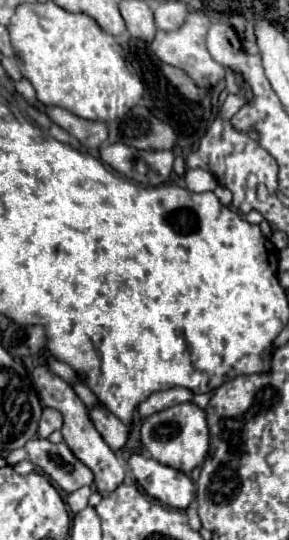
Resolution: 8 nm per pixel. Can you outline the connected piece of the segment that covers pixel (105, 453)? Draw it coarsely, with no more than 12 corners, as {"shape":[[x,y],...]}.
{"shape":[[46,366],[31,373],[44,406],[64,416],[62,436],[100,494],[124,482],[124,466],[94,428],[68,382]]}

